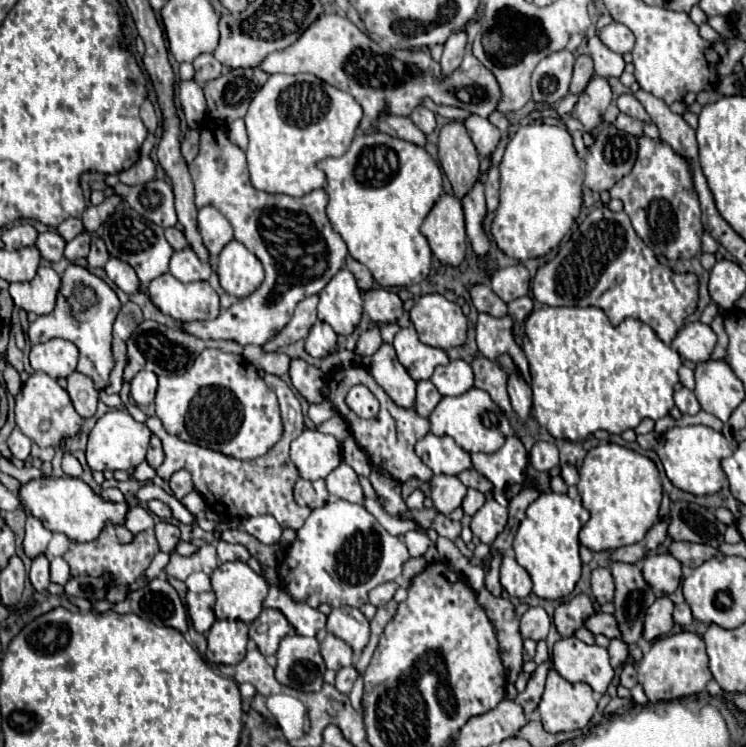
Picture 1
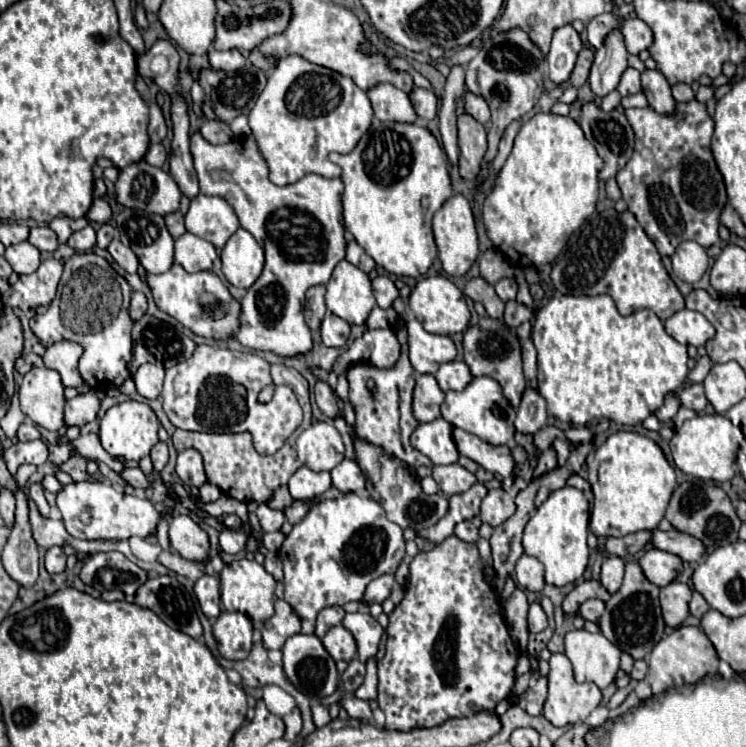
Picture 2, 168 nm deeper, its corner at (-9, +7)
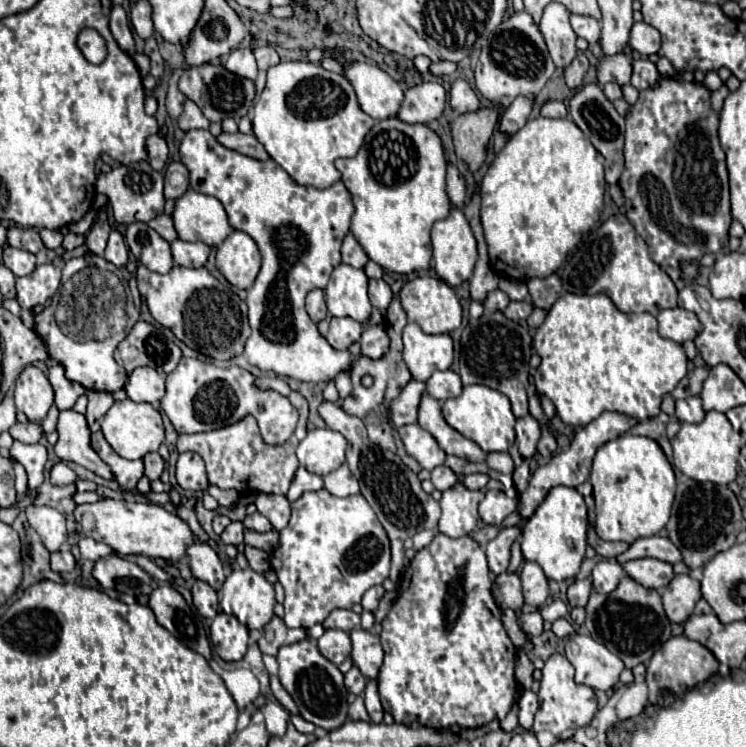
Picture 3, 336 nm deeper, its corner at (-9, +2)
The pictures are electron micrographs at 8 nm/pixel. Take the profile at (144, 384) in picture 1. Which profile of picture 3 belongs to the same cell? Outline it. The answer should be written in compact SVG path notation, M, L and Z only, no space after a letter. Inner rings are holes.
M150 366L136 368L124 386L128 392L128 398L134 402L150 402L158 404L164 396L164 374Z

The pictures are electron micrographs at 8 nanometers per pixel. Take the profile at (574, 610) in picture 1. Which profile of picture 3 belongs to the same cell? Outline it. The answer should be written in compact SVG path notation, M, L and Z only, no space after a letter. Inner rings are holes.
M584 578L584 580L576 580L568 586L568 604L570 606L586 606L588 598L592 592L592 580Z

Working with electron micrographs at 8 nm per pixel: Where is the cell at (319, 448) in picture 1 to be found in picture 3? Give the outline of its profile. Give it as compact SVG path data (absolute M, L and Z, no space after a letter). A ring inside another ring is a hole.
M314 428L298 444L296 456L300 464L314 474L326 476L344 464L346 438L340 432L328 428Z

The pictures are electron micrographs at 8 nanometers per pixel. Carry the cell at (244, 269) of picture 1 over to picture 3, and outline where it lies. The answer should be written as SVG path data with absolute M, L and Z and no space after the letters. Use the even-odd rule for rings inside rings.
M232 230L232 234L218 246L216 268L232 286L248 290L260 270L260 252L256 242L246 232Z

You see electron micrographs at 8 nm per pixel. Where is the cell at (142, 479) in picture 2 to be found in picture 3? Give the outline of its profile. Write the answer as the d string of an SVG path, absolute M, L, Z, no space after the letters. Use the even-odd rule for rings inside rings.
M74 410L60 412L58 442L54 444L54 452L60 460L76 462L106 480L114 478L110 468L100 460L100 456L90 446L90 428L86 416Z

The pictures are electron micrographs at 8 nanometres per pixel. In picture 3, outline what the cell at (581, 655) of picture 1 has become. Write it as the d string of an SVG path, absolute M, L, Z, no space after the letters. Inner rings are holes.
M576 634L572 638L566 640L566 658L570 660L570 664L574 666L576 670L576 676L574 680L578 684L586 684L590 688L596 688L596 690L608 690L608 688L614 688L618 684L618 676L622 674L624 670L624 664L618 656L614 656L604 644L592 640L588 634Z

